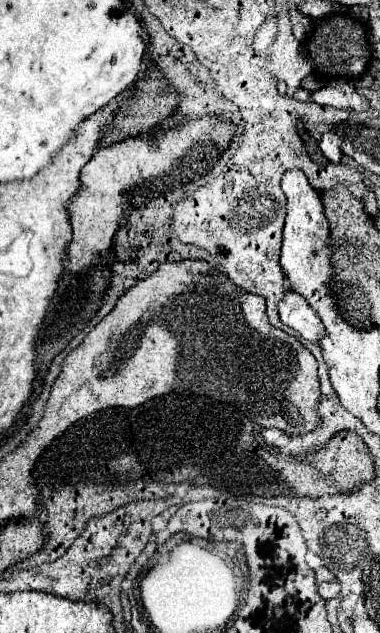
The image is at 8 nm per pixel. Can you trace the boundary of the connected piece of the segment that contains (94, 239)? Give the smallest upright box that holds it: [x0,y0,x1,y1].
[67,113,237,273]

